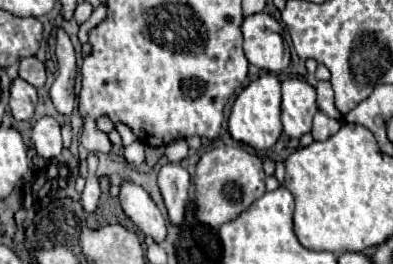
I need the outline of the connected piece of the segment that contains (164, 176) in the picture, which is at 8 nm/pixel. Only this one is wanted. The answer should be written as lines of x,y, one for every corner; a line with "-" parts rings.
167,163
161,167
157,175
157,185
161,189
163,201
169,211
169,219
173,225
183,221
185,201
189,195
189,173
179,163

